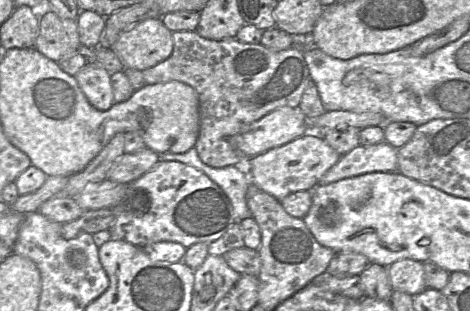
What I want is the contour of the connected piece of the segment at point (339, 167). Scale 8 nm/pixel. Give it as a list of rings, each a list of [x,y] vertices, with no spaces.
[[[386,141],[371,146],[358,145],[342,155],[318,184],[325,185],[371,172],[395,172],[397,169],[397,149]]]

